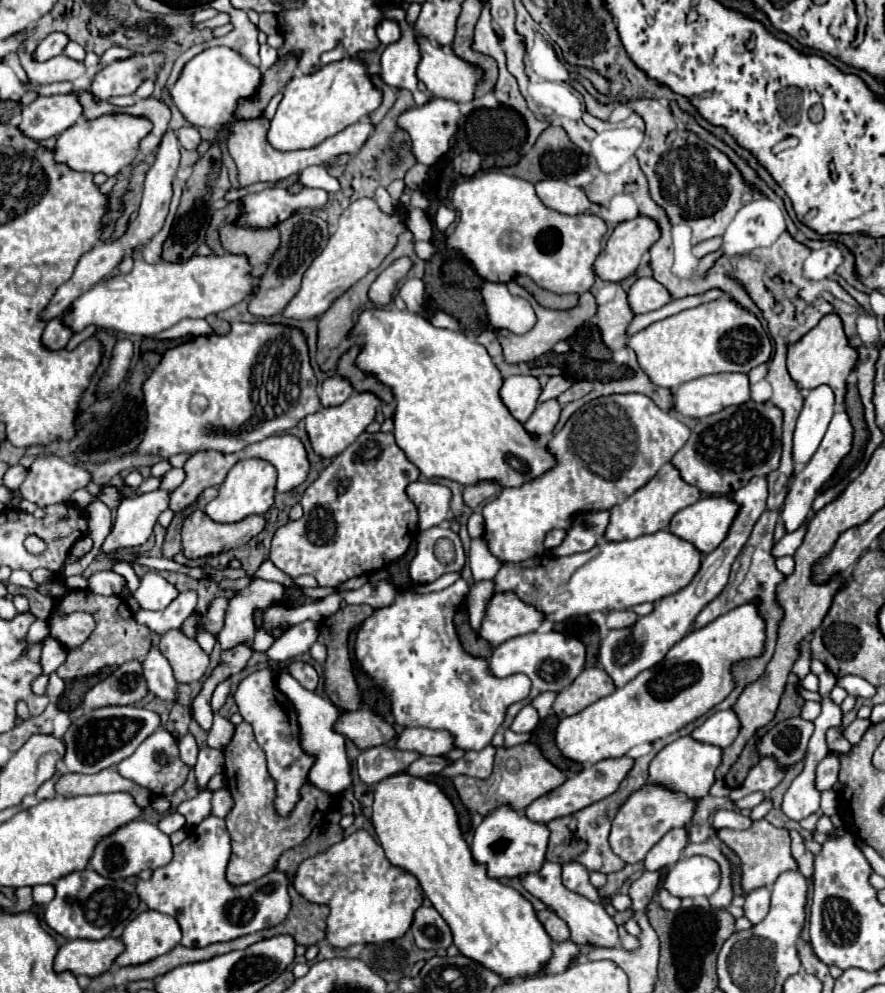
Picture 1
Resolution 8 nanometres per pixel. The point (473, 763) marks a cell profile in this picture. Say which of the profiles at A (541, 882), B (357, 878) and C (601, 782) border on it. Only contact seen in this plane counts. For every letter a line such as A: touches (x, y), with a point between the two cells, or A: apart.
A: apart
B: apart
C: apart

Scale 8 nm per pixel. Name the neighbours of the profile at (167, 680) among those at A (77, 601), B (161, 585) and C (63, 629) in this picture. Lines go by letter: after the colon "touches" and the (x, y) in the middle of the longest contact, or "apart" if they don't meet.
A: touches (147, 653)
B: apart
C: apart

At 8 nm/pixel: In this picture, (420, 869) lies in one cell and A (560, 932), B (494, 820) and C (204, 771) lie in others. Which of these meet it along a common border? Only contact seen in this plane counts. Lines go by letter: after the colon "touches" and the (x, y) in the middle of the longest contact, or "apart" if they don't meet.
A: touches (544, 927)
B: touches (482, 863)
C: apart

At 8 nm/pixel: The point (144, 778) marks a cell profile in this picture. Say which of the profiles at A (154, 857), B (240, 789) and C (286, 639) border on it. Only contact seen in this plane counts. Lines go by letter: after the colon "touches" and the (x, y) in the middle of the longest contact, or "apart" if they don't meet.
A: apart
B: apart
C: apart

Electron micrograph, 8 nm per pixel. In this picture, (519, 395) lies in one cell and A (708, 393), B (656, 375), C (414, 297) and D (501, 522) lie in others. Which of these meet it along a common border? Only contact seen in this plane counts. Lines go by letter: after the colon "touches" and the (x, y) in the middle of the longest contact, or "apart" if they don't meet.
A: apart
B: apart
C: apart
D: apart

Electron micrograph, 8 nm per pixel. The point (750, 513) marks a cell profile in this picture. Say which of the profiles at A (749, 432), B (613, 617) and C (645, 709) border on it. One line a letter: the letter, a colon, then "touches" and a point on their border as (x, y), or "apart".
A: touches (747, 482)
B: touches (625, 627)
C: touches (656, 663)

